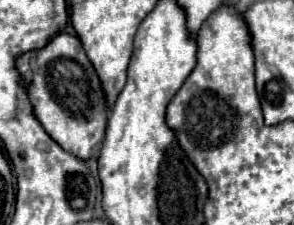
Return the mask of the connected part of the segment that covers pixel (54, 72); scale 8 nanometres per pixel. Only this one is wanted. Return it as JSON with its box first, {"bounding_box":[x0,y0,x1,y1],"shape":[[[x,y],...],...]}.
{"bounding_box":[16,32,106,160],"shape":[[[60,32],[54,38],[50,38],[50,42],[42,48],[42,50],[32,50],[26,54],[20,54],[16,58],[16,70],[20,72],[20,82],[24,86],[24,90],[28,92],[34,116],[38,118],[38,122],[42,124],[42,128],[70,154],[78,156],[80,160],[88,160],[92,156],[92,148],[98,146],[104,138],[104,130],[106,130],[106,98],[100,86],[100,80],[80,44],[80,40],[72,34]]]}

